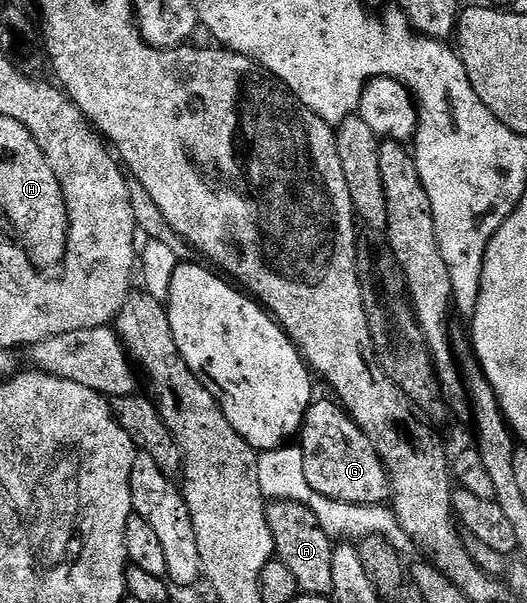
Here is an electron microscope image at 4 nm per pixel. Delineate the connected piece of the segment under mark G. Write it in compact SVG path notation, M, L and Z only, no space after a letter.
M317 398L313 402L304 414L304 426L298 435L298 446L302 449L302 469L306 473L306 481L310 481L310 489L314 489L314 493L322 493L322 497L330 497L330 501L342 501L359 507L387 504L390 499L388 470L378 457L370 437L348 416L339 402L328 399Z

